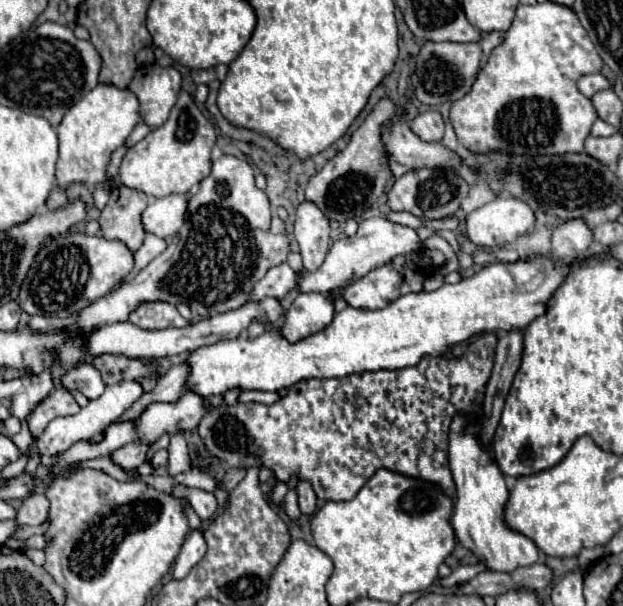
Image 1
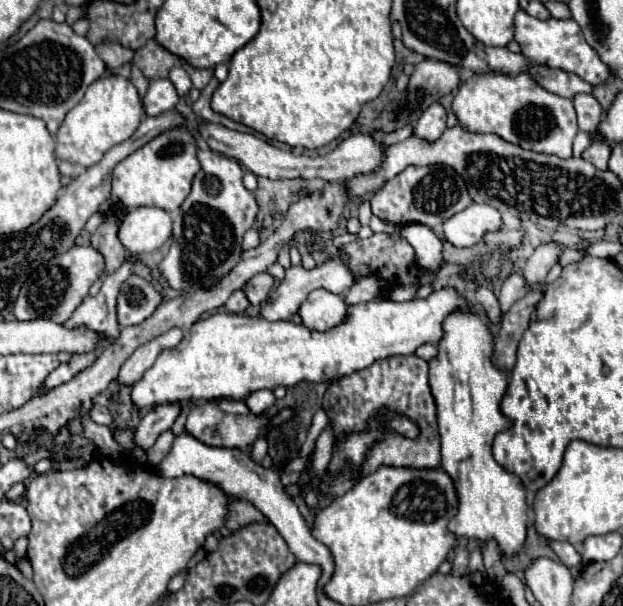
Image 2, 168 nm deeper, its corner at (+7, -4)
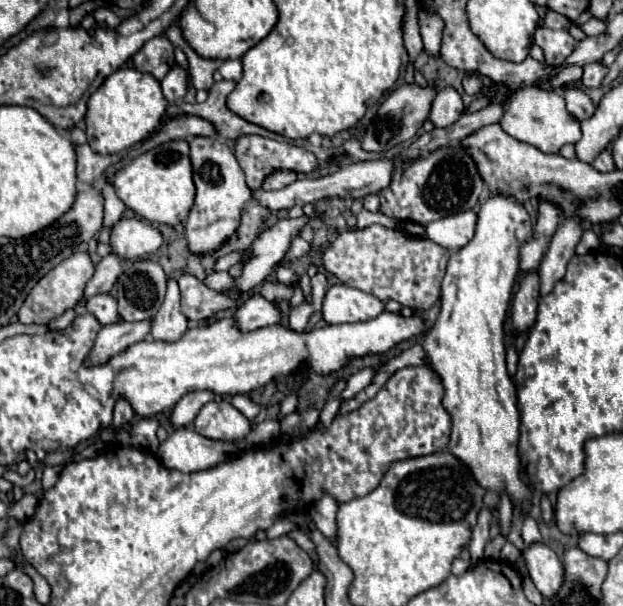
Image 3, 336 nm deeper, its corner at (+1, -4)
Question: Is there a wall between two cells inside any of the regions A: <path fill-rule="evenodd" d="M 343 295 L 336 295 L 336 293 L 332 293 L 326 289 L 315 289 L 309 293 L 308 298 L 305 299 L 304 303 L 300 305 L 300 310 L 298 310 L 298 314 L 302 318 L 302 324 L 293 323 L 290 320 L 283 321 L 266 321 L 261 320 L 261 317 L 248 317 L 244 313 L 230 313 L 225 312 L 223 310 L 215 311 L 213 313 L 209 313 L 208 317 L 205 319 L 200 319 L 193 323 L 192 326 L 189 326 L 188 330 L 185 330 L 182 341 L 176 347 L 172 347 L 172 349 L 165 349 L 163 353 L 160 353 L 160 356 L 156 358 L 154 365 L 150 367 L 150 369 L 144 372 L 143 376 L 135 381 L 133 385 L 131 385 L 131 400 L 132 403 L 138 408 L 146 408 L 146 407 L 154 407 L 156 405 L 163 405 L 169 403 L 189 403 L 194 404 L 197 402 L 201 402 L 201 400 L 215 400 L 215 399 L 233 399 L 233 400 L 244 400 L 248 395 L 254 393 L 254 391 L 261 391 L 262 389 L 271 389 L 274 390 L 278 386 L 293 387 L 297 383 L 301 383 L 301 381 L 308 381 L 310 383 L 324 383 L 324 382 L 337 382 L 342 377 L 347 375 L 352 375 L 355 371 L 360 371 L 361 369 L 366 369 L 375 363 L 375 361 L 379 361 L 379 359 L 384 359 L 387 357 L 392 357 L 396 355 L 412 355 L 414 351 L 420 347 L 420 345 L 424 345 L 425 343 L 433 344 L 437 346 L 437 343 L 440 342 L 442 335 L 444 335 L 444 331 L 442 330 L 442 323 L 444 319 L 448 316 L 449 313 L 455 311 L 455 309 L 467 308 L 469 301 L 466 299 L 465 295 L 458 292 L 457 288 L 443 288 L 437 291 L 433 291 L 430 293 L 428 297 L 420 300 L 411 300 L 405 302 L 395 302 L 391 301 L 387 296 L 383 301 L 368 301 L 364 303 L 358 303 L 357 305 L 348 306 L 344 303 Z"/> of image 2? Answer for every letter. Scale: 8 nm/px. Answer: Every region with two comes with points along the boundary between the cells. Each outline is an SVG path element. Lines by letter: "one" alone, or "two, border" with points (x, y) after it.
A: two, border (349, 306), (346, 320), (327, 330), (310, 329), (302, 324)

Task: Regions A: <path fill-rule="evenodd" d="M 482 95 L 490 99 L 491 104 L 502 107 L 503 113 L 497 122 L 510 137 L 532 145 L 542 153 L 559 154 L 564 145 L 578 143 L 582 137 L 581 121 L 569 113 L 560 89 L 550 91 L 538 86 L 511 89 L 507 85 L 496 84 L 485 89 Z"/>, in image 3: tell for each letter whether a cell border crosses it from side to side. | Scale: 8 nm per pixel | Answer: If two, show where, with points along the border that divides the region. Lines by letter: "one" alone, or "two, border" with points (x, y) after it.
A: one

